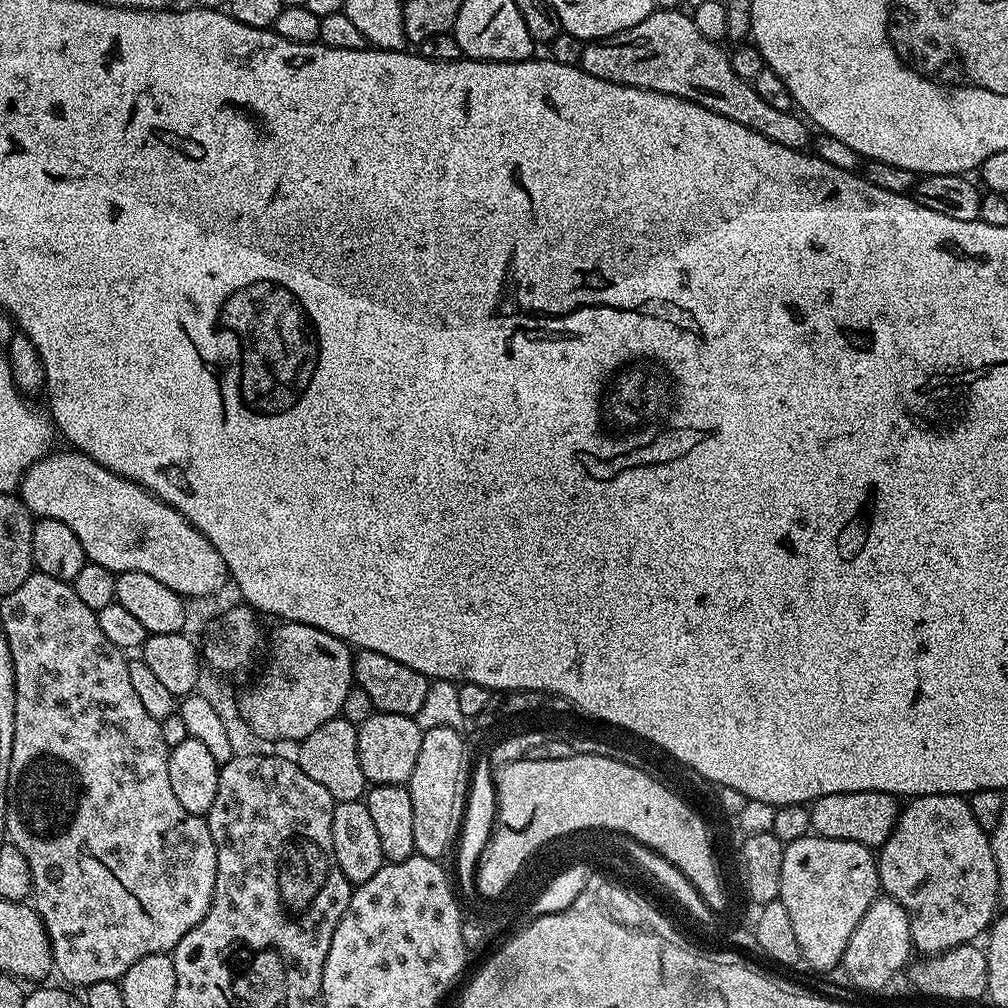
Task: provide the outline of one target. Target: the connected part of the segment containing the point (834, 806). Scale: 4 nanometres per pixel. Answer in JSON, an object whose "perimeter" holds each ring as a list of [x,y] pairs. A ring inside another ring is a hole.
{"perimeter":[[[843,792],[826,794],[813,800],[810,805],[812,832],[817,836],[858,842],[870,849],[879,849],[890,838],[896,820],[900,817],[901,805],[897,797],[885,792]]]}

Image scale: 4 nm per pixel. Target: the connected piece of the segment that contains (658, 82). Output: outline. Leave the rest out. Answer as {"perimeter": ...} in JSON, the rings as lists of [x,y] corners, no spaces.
{"perimeter":[[[666,8],[651,12],[645,20],[638,22],[638,26],[630,26],[630,30],[622,30],[613,36],[604,36],[601,40],[587,41],[578,67],[586,74],[594,78],[602,78],[606,82],[625,84],[628,88],[654,90],[689,100],[714,114],[722,114],[722,118],[730,118],[730,122],[738,122],[754,130],[754,134],[762,134],[762,138],[770,138],[770,142],[778,142],[778,146],[807,149],[810,144],[810,138],[808,142],[809,125],[795,111],[774,110],[774,106],[762,102],[755,87],[734,72],[729,53],[723,52],[720,47],[717,41],[699,33],[698,26],[694,26],[692,17],[687,11]]]}

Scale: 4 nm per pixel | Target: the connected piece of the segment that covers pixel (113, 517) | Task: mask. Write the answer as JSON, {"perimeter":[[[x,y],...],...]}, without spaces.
{"perimeter":[[[67,450],[68,452],[53,451],[51,454],[44,456],[38,462],[34,462],[24,471],[24,476],[20,480],[18,495],[23,500],[24,505],[32,511],[33,517],[43,518],[45,520],[57,520],[58,522],[66,522],[66,526],[70,526],[70,530],[74,530],[74,535],[78,537],[78,542],[82,542],[82,550],[85,557],[91,563],[98,566],[106,566],[106,570],[111,572],[137,572],[138,574],[150,574],[150,578],[158,578],[158,582],[162,582],[165,586],[170,586],[170,590],[174,590],[179,596],[191,598],[191,596],[212,596],[215,592],[220,592],[224,588],[224,583],[229,583],[230,577],[228,567],[222,558],[222,554],[218,554],[218,550],[214,550],[214,546],[208,539],[201,534],[199,530],[192,525],[188,519],[182,514],[178,514],[178,510],[174,510],[166,502],[162,502],[153,492],[148,492],[140,484],[135,484],[132,480],[122,478],[118,474],[114,474],[110,470],[106,470],[106,466],[102,466],[98,462],[94,462],[94,458],[90,458],[86,454],[75,450]]]}

